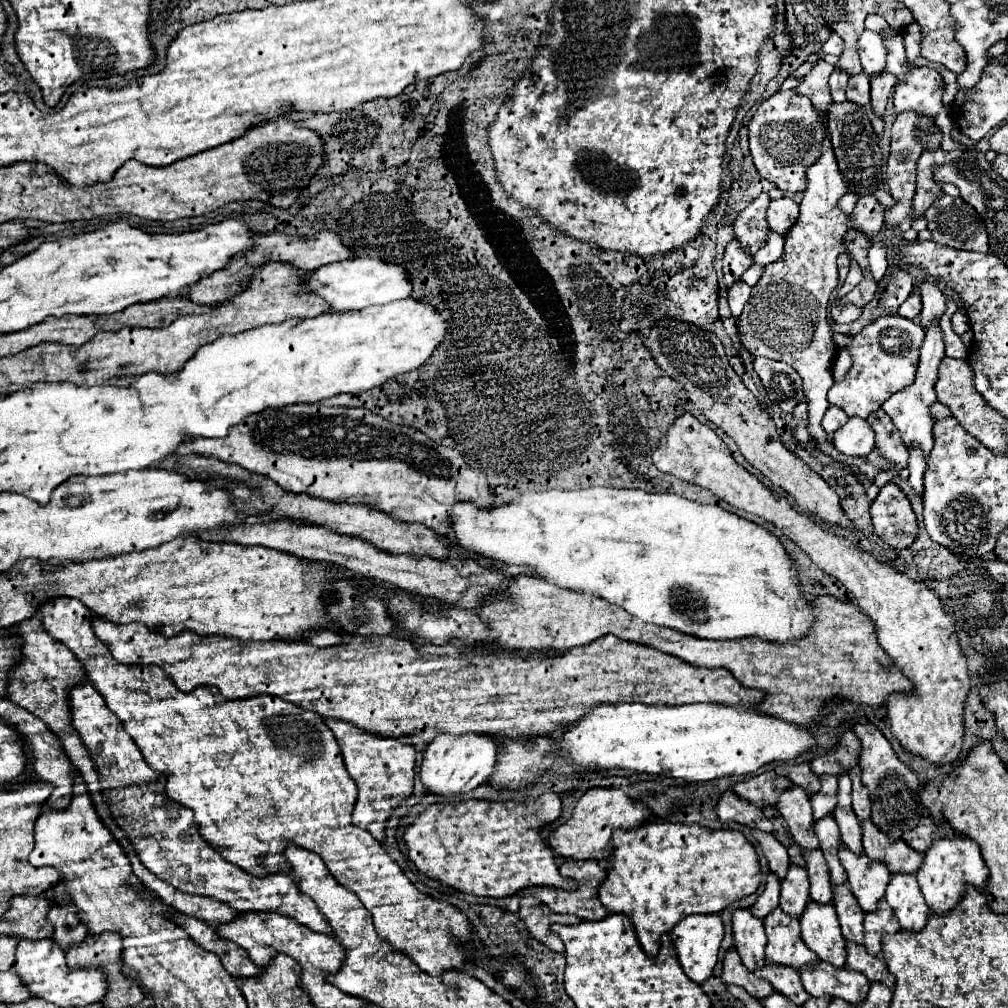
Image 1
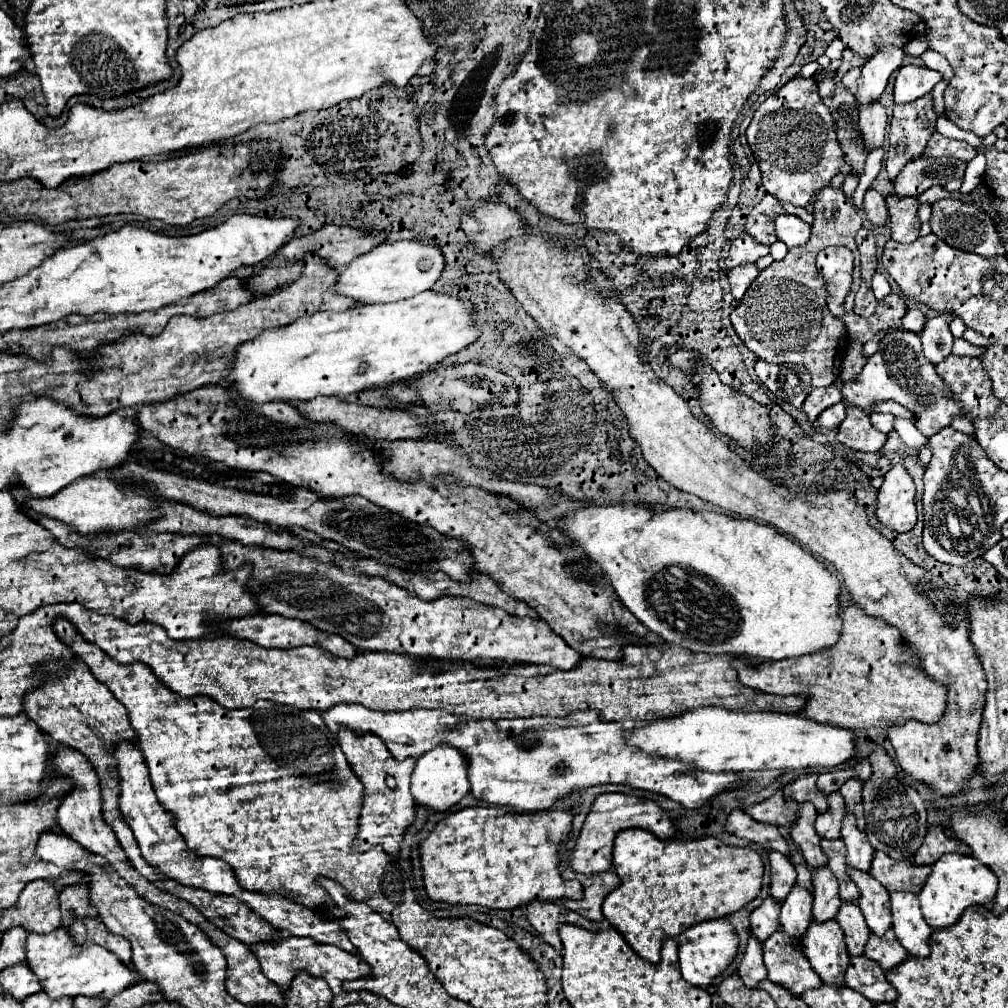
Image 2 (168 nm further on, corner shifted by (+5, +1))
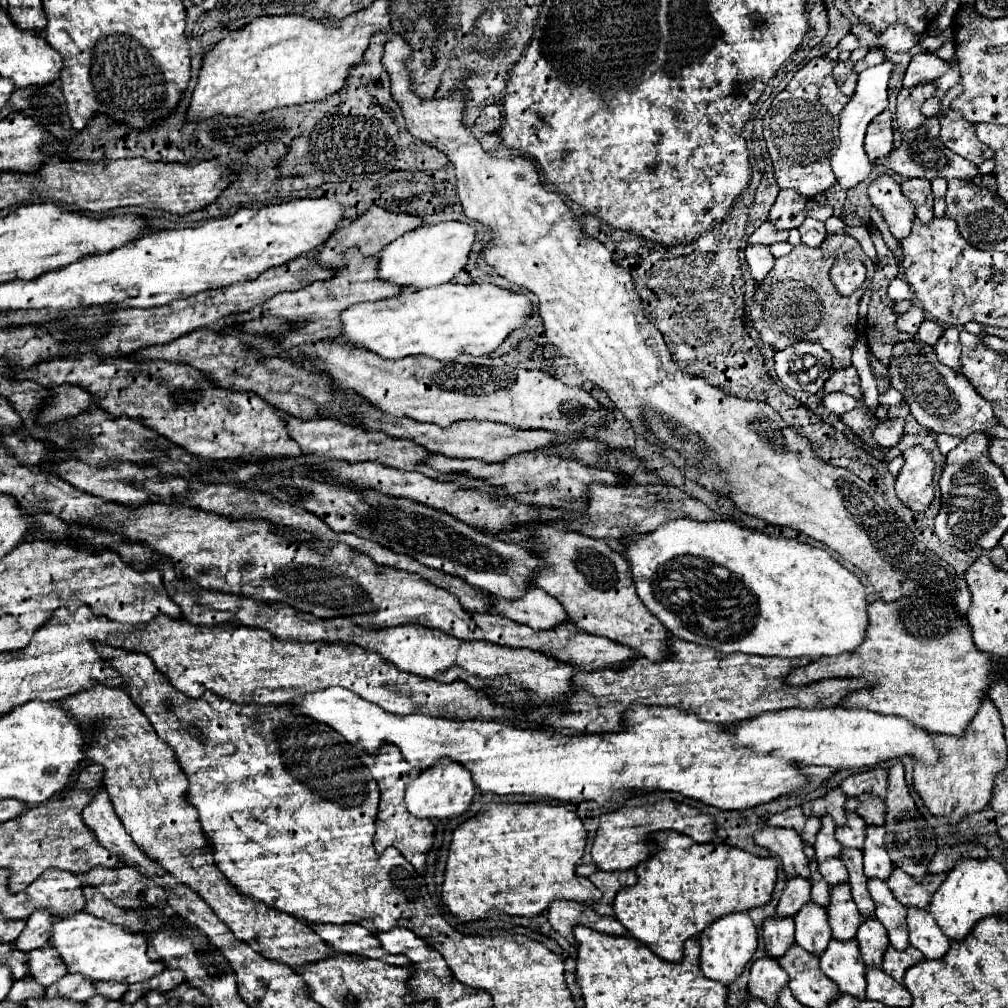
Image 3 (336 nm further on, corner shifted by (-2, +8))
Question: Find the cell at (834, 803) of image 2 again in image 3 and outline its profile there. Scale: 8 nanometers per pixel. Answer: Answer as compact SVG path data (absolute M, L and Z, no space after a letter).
M849 812L847 814L847 826L837 828L837 840L843 848L857 848L863 850L863 842L865 842L865 820L859 818L857 814Z

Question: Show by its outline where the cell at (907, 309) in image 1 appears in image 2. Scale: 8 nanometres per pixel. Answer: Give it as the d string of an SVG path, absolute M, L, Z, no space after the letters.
M908 309L902 317L902 327L914 333L920 333L920 327L924 327L924 313L920 309Z

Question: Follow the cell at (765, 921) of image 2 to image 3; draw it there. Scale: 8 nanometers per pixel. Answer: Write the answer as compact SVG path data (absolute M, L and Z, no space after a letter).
M769 918L763 924L763 940L765 940L765 948L767 948L767 956L779 960L781 956L785 956L785 952L795 944L793 940L795 928L793 928L793 918Z

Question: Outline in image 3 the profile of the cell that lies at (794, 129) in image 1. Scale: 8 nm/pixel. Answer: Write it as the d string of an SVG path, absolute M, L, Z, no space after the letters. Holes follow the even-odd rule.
M825 56L813 58L797 74L791 78L787 88L777 94L763 118L763 134L767 142L767 150L773 156L771 148L785 148L789 146L789 158L793 160L773 160L775 178L781 188L793 188L803 192L803 196L815 198L819 192L829 190L835 184L835 176L831 172L829 160L831 152L835 152L837 128L839 128L839 114L845 108L849 96L845 96L833 78L835 60L827 60ZM797 120L801 122L801 132L797 132ZM793 154L793 156L791 156Z

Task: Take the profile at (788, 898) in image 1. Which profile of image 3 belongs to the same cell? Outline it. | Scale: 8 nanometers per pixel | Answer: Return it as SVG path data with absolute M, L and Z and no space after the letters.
M807 902L795 916L795 942L813 956L821 956L831 940L827 910Z

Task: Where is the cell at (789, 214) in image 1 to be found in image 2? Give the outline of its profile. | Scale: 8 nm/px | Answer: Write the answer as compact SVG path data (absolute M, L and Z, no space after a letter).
M778 215L774 219L774 223L776 223L776 237L780 241L784 241L788 247L804 245L808 241L810 225L804 223L800 217L796 217L796 215Z

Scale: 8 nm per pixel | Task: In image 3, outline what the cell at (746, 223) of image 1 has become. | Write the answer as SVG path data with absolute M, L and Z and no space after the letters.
M781 190L769 212L769 220L779 230L791 230L799 228L805 218L817 218L825 222L833 216L833 212L833 204L817 204L813 198L807 198L797 190Z

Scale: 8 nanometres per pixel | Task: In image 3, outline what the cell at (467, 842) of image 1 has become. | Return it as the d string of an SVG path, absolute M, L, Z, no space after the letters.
M549 802L486 804L475 818L469 818L453 832L445 870L443 900L461 922L487 918L491 908L497 908L499 914L505 916L535 918L549 910L549 904L555 900L577 900L585 904L599 902L601 892L591 884L591 880L575 874L575 866L585 854L585 844L587 832L583 822L575 812L563 805Z

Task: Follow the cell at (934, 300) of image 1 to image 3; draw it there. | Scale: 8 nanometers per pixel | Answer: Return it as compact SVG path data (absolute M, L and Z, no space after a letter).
M947 328L943 332L943 336L939 338L939 344L935 346L935 354L939 358L941 364L949 366L953 372L961 374L961 362L959 362L959 356L961 356L961 344L959 344L959 330L957 328Z

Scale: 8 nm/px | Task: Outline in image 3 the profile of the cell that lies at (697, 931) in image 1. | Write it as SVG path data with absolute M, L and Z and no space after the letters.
M747 912L727 914L727 916L715 920L711 926L707 926L701 932L699 944L701 944L703 974L711 980L717 980L717 982L729 986L731 982L735 982L741 976L741 972L745 970L745 964L753 958L753 954L757 950L757 928Z

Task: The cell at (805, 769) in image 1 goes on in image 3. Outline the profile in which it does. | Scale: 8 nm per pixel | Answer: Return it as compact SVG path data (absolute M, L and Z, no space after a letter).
M835 788L831 792L827 792L823 798L807 802L805 808L807 808L807 814L811 814L811 816L821 818L821 816L829 814L829 816L833 816L837 826L845 826L845 810L843 810L845 800L847 800L847 796L839 788Z

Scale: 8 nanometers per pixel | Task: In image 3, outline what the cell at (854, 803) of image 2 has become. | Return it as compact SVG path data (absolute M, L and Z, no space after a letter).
M861 796L857 800L849 800L845 804L847 812L855 812L867 824L871 826L883 826L885 824L885 804L881 800L871 800L871 796Z

